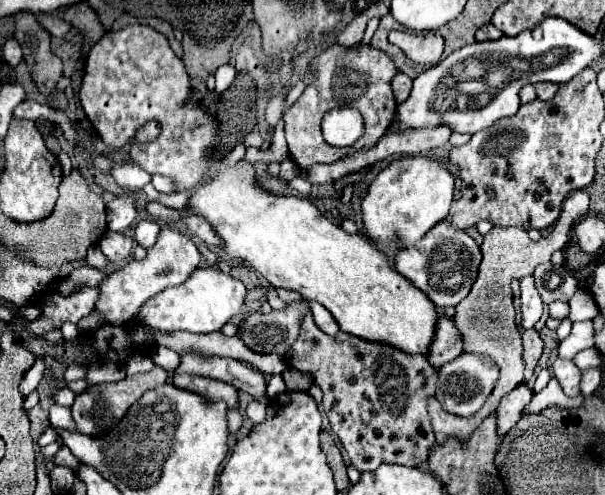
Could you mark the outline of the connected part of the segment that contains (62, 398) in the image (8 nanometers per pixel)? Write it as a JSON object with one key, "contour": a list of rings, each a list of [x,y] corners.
{"contour":[[[49,389],[49,393],[51,393],[53,401],[63,407],[71,407],[75,401],[75,393],[71,389]]]}

